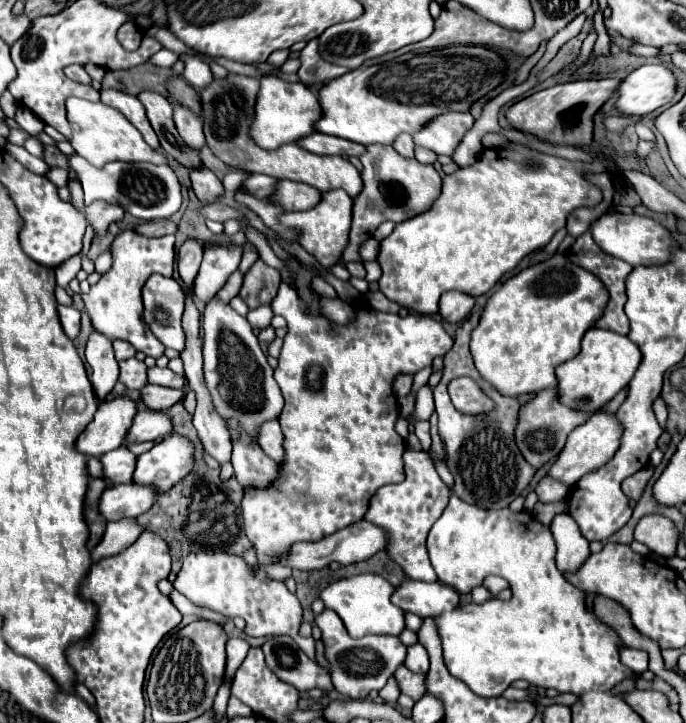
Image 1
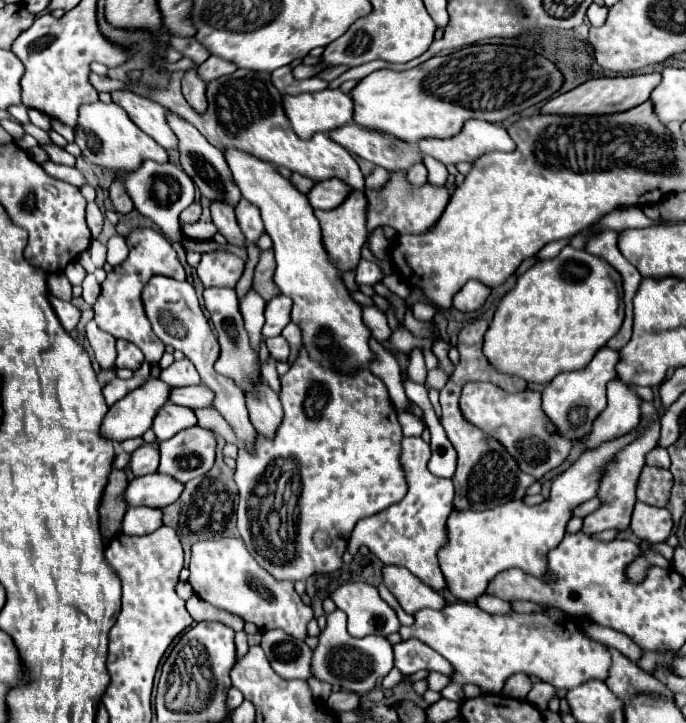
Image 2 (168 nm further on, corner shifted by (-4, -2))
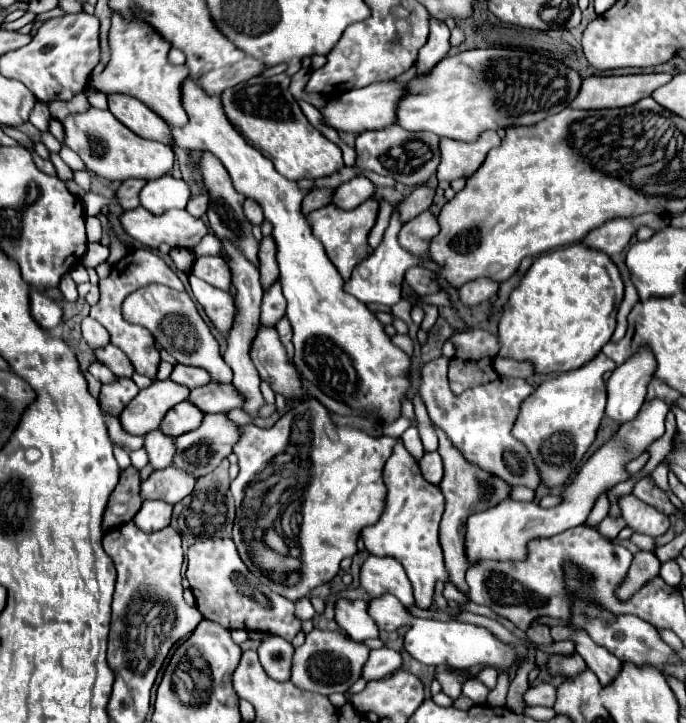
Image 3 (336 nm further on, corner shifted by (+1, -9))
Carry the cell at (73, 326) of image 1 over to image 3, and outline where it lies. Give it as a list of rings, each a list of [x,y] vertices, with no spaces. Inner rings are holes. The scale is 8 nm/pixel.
[[[31,288],[31,316],[45,330],[53,330],[63,324],[61,306],[57,302],[53,302],[49,296],[37,292],[35,288]]]

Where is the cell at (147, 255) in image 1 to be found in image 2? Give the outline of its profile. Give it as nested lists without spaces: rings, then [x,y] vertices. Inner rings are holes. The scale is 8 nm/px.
[[[134,229],[126,237],[126,243],[130,247],[130,255],[126,257],[126,261],[116,265],[102,283],[102,293],[94,303],[94,321],[98,323],[100,329],[108,331],[116,339],[126,339],[136,347],[140,347],[148,363],[158,363],[160,357],[164,355],[164,343],[154,335],[150,321],[146,319],[144,307],[140,303],[140,293],[148,283],[148,279],[154,275],[168,275],[172,279],[184,281],[186,273],[176,257],[176,251],[162,233],[154,229]]]

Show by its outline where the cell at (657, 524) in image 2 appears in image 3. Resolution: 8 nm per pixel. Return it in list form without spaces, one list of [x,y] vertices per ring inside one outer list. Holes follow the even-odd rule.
[[[633,494],[619,498],[621,516],[633,532],[659,538],[669,530],[669,516],[661,514],[653,506],[637,500]]]

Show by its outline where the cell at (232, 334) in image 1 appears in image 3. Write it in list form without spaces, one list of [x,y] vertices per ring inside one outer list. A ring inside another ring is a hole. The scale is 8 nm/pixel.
[[[193,274],[189,276],[189,284],[191,284],[195,300],[203,306],[203,310],[209,316],[209,320],[213,322],[213,326],[223,336],[227,336],[233,326],[233,314],[235,314],[235,304],[233,304],[231,292],[223,292],[219,288],[213,288],[207,282],[195,278]]]

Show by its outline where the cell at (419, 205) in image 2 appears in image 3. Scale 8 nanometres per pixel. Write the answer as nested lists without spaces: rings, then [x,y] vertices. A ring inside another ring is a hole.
[[[425,210],[423,214],[419,214],[417,218],[409,220],[403,224],[401,232],[399,232],[399,244],[409,250],[411,254],[425,258],[427,254],[427,244],[433,236],[439,234],[439,222],[433,216],[431,210]]]

